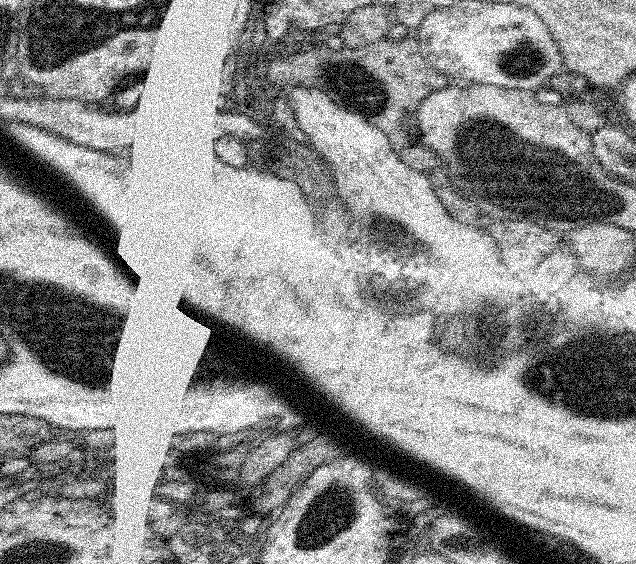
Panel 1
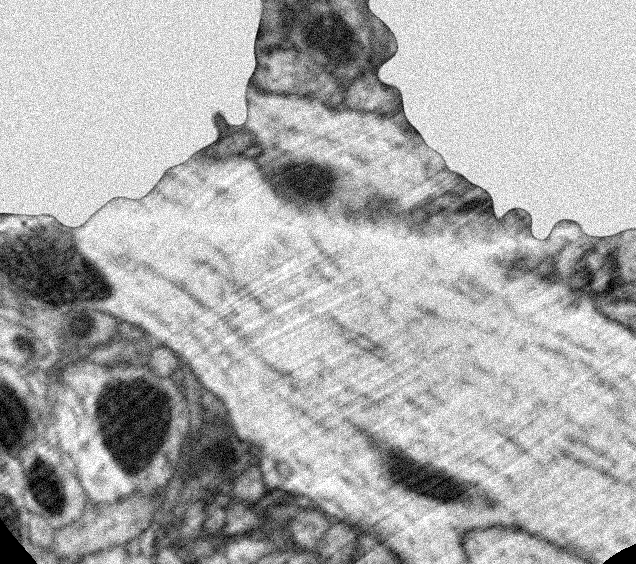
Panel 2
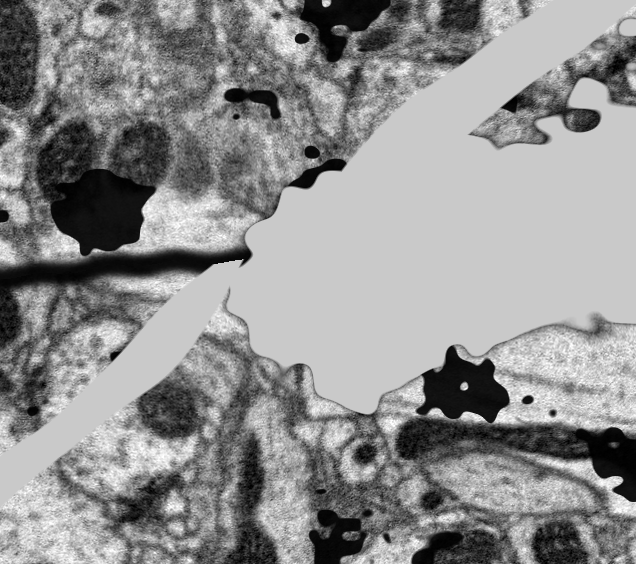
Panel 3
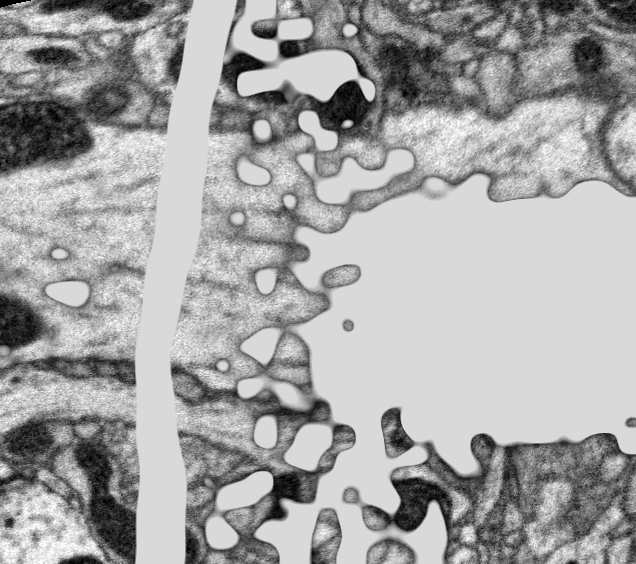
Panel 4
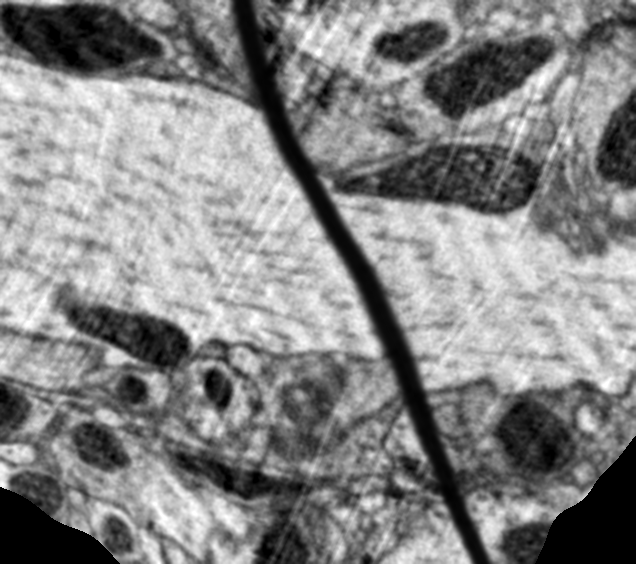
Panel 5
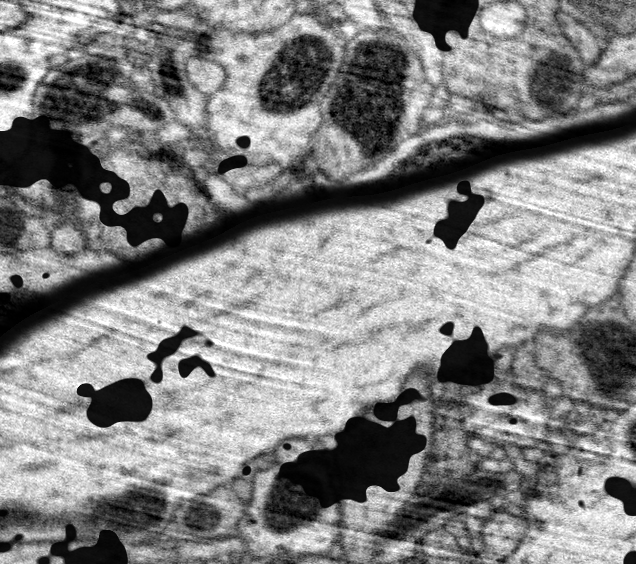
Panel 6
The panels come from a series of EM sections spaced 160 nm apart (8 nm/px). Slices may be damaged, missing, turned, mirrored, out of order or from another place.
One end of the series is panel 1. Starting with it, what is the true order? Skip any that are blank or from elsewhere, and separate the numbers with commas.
1, 2, 4, 6, 5, 3

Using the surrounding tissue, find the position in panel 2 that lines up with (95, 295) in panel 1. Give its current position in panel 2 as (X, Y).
(427, 444)

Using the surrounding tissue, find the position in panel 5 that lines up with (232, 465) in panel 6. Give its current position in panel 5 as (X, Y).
(180, 351)

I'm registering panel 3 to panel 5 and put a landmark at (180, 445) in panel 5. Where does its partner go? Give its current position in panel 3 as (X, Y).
(374, 537)

